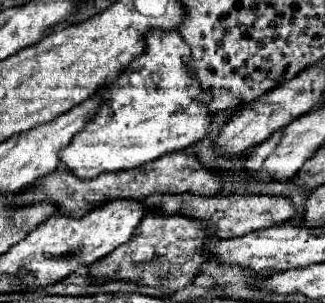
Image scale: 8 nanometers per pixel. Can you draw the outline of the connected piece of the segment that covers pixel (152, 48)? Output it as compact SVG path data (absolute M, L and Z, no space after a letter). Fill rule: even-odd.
M149 31L149 35L145 37L145 51L133 63L129 63L129 67L125 67L115 81L107 81L97 91L97 95L101 97L99 109L95 117L87 121L83 131L73 135L71 143L59 151L61 165L65 165L79 179L93 179L105 171L133 169L137 165L159 159L165 153L183 151L195 141L203 139L209 133L213 119L213 113L207 109L211 95L209 91L201 91L197 87L197 79L193 79L189 67L183 65L183 55L189 55L189 47L185 47L185 41L179 39L177 31ZM199 95L201 99L205 99L205 105L197 101Z

